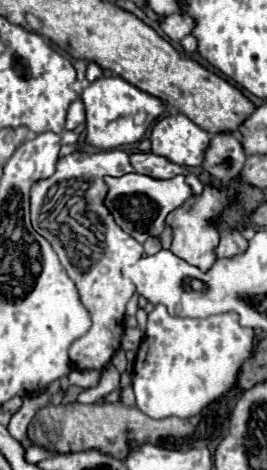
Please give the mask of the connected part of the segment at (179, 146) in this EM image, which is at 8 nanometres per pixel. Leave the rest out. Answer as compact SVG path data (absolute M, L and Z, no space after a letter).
M165 116L151 130L151 152L181 166L199 166L211 134L187 116Z

